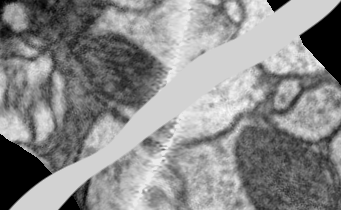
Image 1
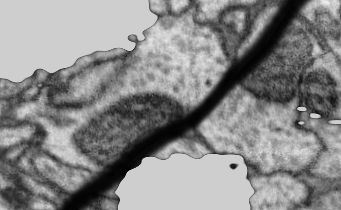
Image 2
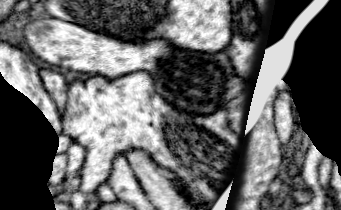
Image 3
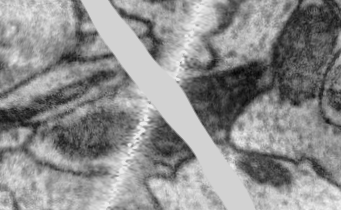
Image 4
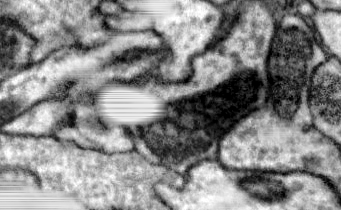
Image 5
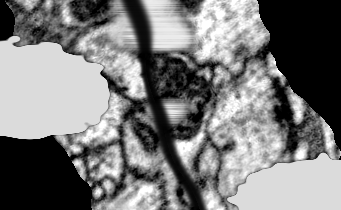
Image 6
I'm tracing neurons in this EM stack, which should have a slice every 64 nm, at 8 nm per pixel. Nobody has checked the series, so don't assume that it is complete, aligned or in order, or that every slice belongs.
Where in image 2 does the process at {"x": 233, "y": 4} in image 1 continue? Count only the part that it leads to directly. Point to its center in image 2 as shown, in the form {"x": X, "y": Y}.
{"x": 179, "y": 0}

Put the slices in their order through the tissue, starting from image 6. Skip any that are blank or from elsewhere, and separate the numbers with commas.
6, 5, 4, 3, 2, 1

